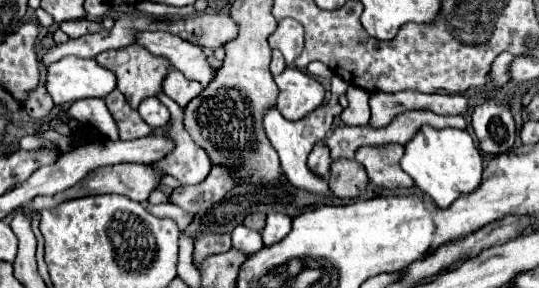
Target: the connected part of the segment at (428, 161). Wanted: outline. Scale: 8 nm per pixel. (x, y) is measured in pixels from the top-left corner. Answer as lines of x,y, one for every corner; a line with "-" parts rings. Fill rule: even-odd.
421,127
419,133
405,145
401,167
407,175
411,175
415,185
435,201
437,207
445,207
445,203
453,203
461,195
473,193
483,181
479,149
475,147
471,135
461,129
437,131
433,127

